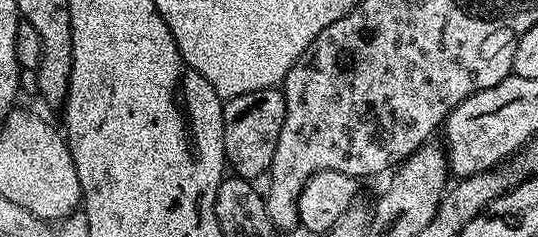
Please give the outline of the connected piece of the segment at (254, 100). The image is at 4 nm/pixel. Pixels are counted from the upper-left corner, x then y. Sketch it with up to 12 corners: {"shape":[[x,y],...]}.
{"shape":[[277,87],[224,100],[228,170],[268,172],[285,120]]}

